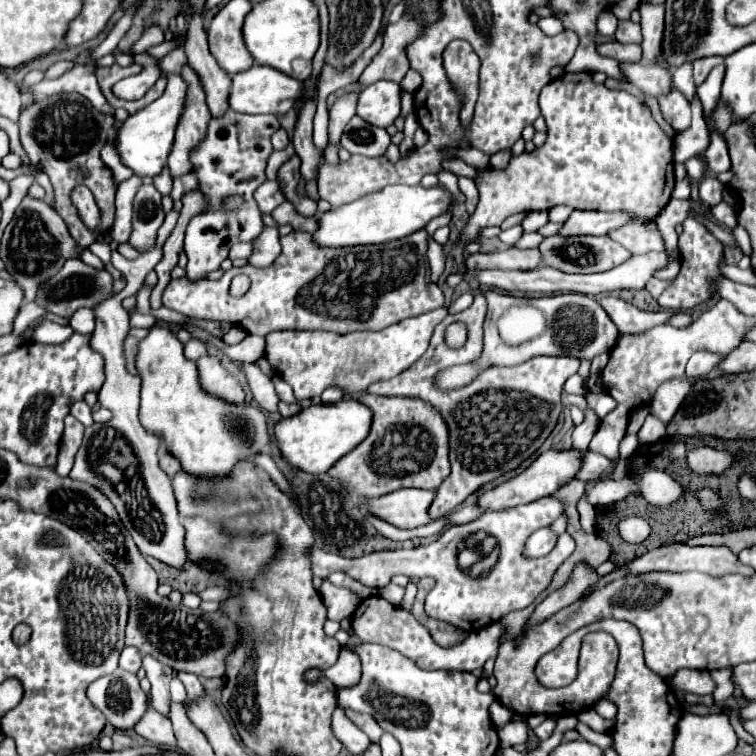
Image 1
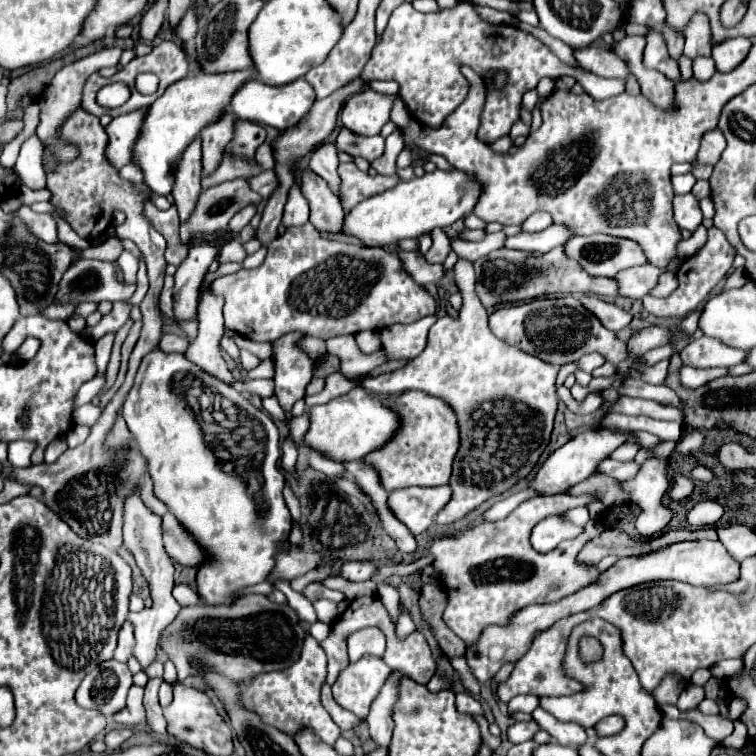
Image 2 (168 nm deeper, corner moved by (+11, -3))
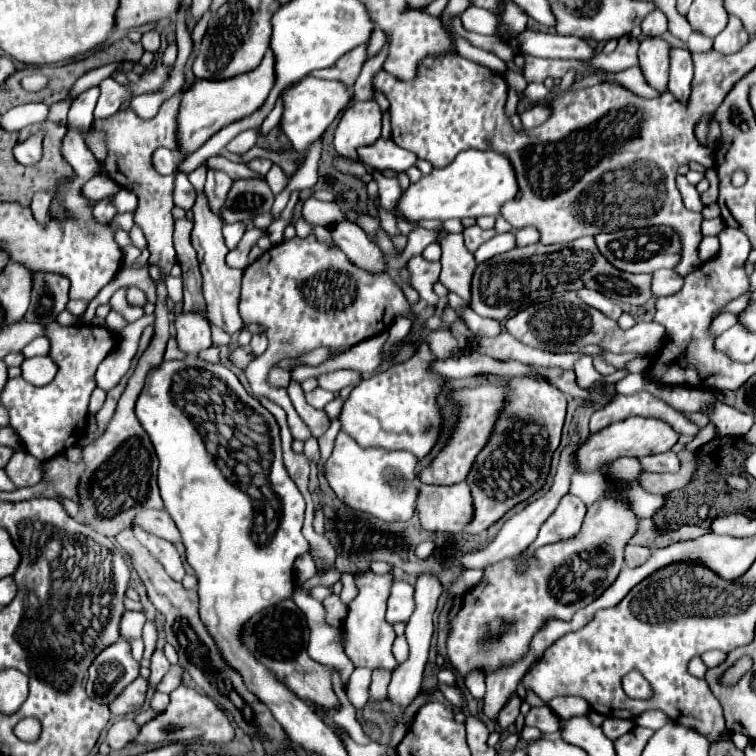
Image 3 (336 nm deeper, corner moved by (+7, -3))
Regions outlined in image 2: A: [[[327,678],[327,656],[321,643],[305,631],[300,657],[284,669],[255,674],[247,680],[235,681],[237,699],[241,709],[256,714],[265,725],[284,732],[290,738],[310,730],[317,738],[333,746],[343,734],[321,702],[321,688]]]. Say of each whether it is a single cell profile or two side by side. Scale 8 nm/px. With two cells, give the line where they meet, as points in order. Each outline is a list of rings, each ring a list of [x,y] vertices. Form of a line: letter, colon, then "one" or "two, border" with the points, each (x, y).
A: one

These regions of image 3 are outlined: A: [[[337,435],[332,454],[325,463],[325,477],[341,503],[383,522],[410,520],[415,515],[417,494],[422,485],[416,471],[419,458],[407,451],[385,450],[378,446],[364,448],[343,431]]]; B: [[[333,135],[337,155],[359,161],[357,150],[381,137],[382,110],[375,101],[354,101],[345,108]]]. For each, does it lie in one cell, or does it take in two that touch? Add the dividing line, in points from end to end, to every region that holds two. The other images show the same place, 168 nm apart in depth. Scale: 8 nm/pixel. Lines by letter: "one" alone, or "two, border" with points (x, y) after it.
A: one
B: one

